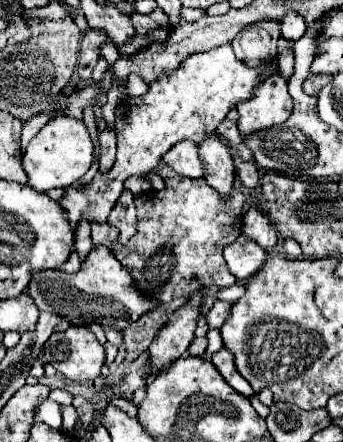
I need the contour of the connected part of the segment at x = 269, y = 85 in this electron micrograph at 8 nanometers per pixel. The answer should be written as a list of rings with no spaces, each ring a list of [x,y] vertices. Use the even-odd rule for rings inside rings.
[[[269,76],[255,90],[255,96],[249,102],[241,102],[237,110],[241,136],[283,124],[293,112],[293,98],[287,92],[287,82],[281,76]]]

